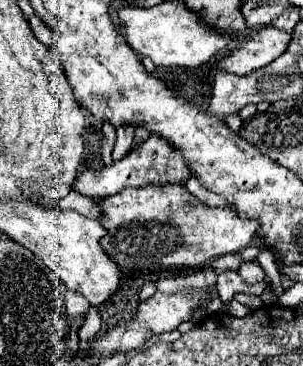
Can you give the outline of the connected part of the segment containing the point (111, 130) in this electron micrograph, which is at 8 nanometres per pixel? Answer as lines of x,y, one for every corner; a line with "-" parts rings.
105,123
105,133
103,135
105,135
105,147
101,149
101,153
107,155
107,153
113,151
113,145
115,145
115,127
111,123

